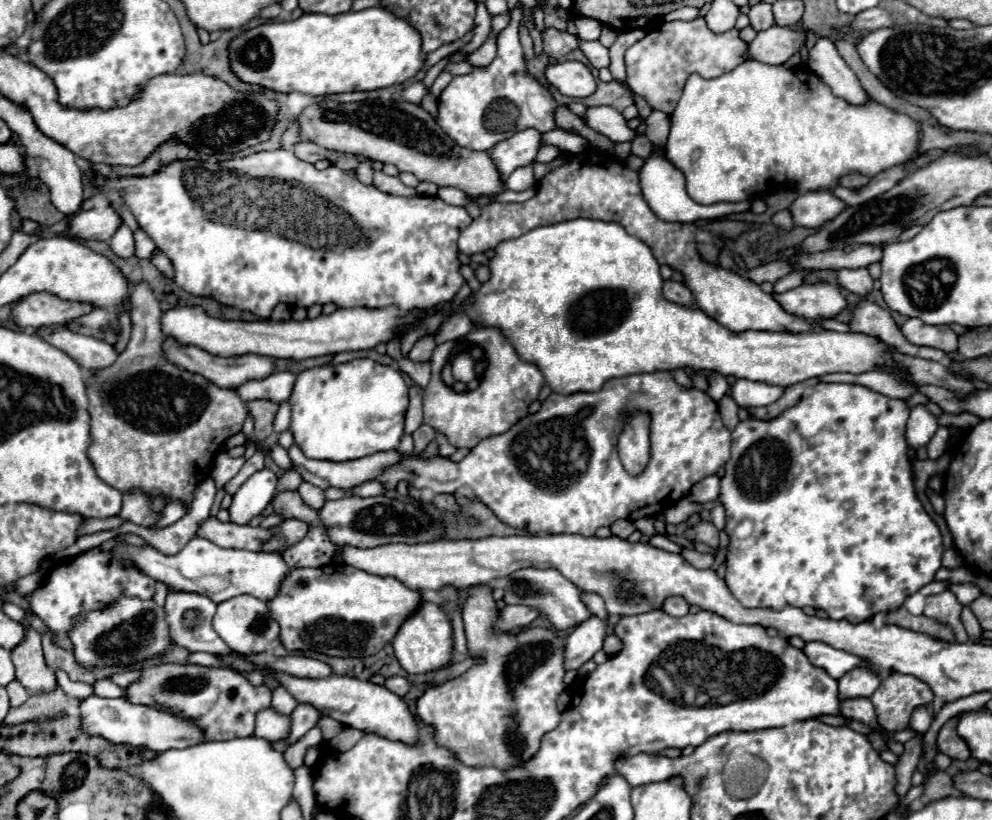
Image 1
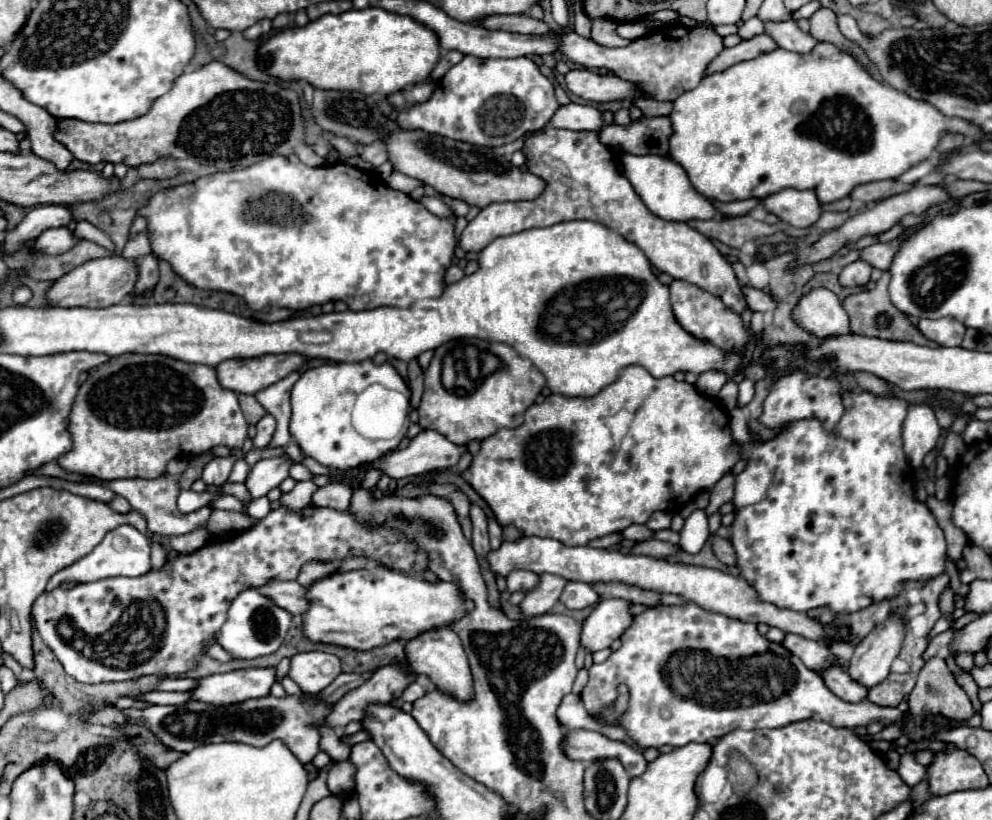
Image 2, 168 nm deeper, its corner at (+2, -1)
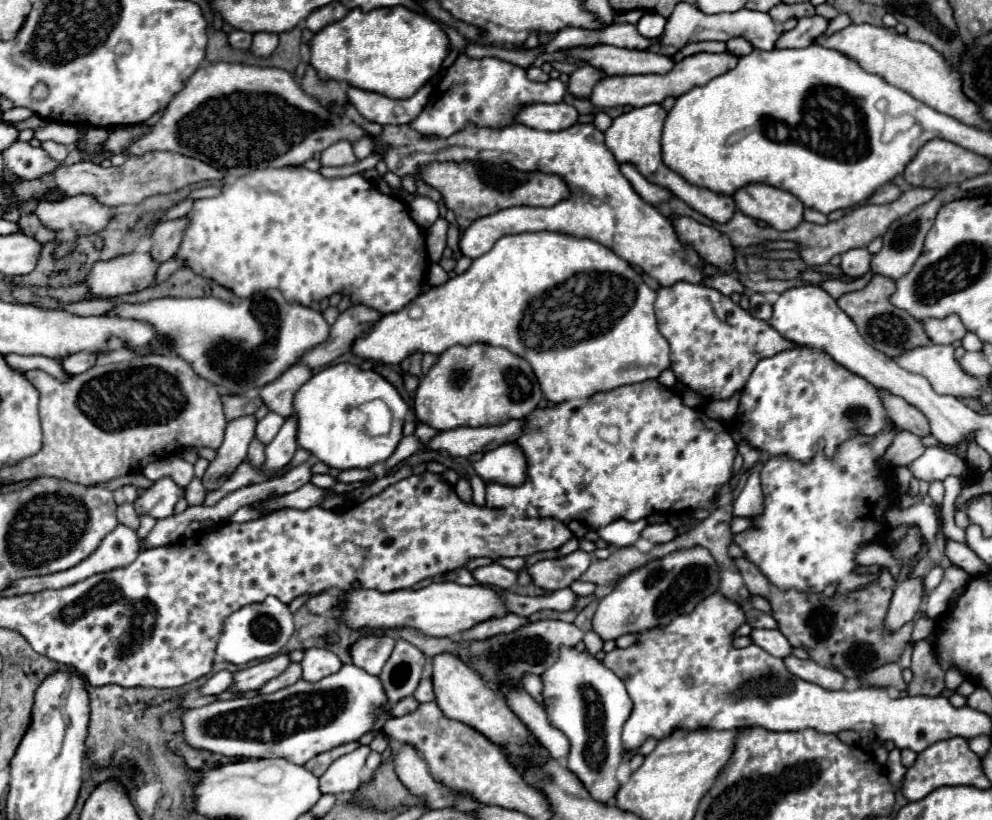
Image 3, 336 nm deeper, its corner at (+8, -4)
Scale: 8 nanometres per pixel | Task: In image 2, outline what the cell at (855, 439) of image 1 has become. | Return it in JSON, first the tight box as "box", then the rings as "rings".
{"box":[730,392,946,616],"rings":[[[844,392],[842,400],[844,400],[844,416],[834,426],[834,430],[828,432],[828,430],[824,430],[822,422],[818,422],[818,418],[808,418],[808,420],[792,422],[772,440],[760,440],[750,432],[746,412],[742,408],[734,408],[730,412],[732,442],[738,446],[740,458],[746,460],[746,468],[740,474],[736,474],[736,484],[734,484],[732,504],[734,504],[736,518],[732,524],[732,540],[730,542],[736,550],[736,574],[746,578],[746,582],[750,586],[754,586],[754,592],[758,594],[758,598],[762,602],[770,602],[774,606],[782,606],[782,608],[798,610],[798,612],[826,606],[832,616],[842,616],[842,614],[860,612],[874,602],[882,602],[890,596],[900,594],[904,590],[906,580],[928,580],[928,578],[936,578],[938,574],[944,572],[944,564],[946,564],[944,532],[938,526],[932,512],[926,508],[926,504],[916,500],[914,488],[908,478],[910,464],[902,450],[900,428],[906,418],[908,402],[898,396],[876,396],[870,392]]]}

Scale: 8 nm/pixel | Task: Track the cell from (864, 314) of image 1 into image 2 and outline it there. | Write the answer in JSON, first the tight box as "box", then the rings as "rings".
{"box":[842,272,938,348],"rings":[[[884,272],[882,278],[876,282],[876,288],[874,290],[868,290],[868,292],[858,292],[858,294],[850,294],[842,306],[850,318],[850,332],[854,334],[862,334],[862,336],[876,336],[876,338],[884,338],[884,340],[906,340],[906,342],[914,342],[914,344],[920,344],[920,346],[930,346],[930,348],[938,348],[936,342],[930,342],[926,340],[908,320],[906,316],[896,310],[888,298],[888,280],[890,280],[890,274]]]}

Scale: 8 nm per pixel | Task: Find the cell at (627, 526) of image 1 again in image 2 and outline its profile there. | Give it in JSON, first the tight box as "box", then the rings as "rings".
{"box":[622,524,652,542],"rings":[[[634,524],[634,526],[628,526],[626,530],[622,530],[622,536],[626,540],[632,540],[632,542],[642,542],[642,540],[648,540],[652,536],[652,530],[646,528],[644,524],[642,526]]]}

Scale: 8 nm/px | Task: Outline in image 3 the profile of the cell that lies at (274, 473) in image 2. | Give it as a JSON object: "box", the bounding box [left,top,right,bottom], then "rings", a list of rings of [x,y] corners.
{"box":[262,415,298,473],"rings":[[[296,415],[286,417],[284,425],[280,427],[278,435],[272,439],[272,443],[266,447],[266,463],[262,467],[264,473],[280,471],[284,465],[288,465],[298,449],[296,441]]]}

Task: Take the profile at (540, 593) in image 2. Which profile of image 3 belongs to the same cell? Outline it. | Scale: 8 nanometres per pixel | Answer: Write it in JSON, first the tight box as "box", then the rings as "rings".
{"box":[528,549,592,591],"rings":[[[576,549],[574,553],[560,559],[544,559],[528,567],[532,581],[548,591],[566,589],[572,581],[576,581],[592,563],[590,553]]]}

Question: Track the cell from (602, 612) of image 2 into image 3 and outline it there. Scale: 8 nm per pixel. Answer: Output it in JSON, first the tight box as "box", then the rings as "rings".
{"box":[592,547,720,639],"rings":[[[692,547],[674,551],[666,557],[652,559],[646,565],[630,571],[598,605],[592,627],[604,639],[618,639],[626,633],[648,631],[658,625],[668,625],[672,617],[680,613],[692,613],[692,609],[720,587],[720,565],[708,549]]]}

